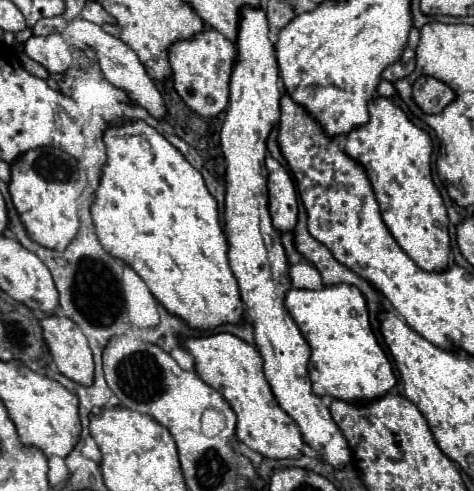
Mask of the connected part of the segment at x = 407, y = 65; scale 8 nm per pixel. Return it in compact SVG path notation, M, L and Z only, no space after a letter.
M405 46L401 52L401 58L383 70L383 80L397 82L397 80L409 76L413 72L413 68L415 68L415 50Z

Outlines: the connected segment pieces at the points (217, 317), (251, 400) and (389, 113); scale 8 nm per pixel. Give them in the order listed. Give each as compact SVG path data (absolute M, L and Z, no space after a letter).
M131 122L109 128L103 136L107 146L107 164L101 184L91 206L95 232L101 246L131 266L147 284L151 294L165 310L187 322L189 328L215 330L223 324L239 324L243 320L243 302L237 280L227 262L227 238L219 226L217 202L205 188L203 176L171 146L155 128L145 122Z
M213 334L185 340L185 350L195 358L199 378L203 378L203 382L207 382L211 388L219 390L235 410L237 414L235 434L239 442L247 444L251 450L263 454L265 458L295 460L303 456L305 442L301 438L299 426L277 404L271 386L263 374L263 358L255 346L239 340L233 334Z
M387 98L371 100L369 122L351 130L345 140L345 154L365 168L383 222L397 244L419 268L441 272L449 266L449 218L443 198L431 180L431 152L429 134L411 124L403 110Z

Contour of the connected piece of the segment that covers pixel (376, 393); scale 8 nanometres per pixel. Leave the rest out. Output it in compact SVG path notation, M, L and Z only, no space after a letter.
M349 284L325 286L323 290L291 288L285 306L311 346L309 376L317 396L365 404L385 396L397 384L393 366L371 330L369 310L359 288Z

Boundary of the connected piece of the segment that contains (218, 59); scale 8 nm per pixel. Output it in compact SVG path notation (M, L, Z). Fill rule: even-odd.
M205 30L193 40L175 42L169 48L169 62L173 68L173 84L183 102L199 116L217 116L229 104L229 78L237 62L237 48L217 30Z

